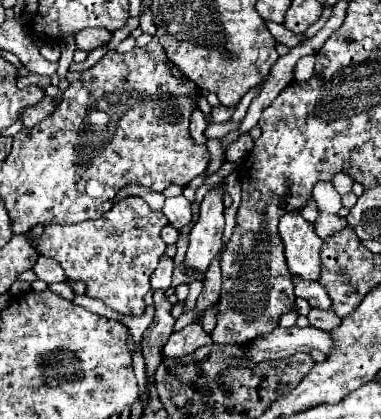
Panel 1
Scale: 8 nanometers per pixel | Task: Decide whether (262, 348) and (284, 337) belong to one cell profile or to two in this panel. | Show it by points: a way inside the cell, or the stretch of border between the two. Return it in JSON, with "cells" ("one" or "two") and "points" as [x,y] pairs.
{"cells":"one","points":[[272,344]]}

